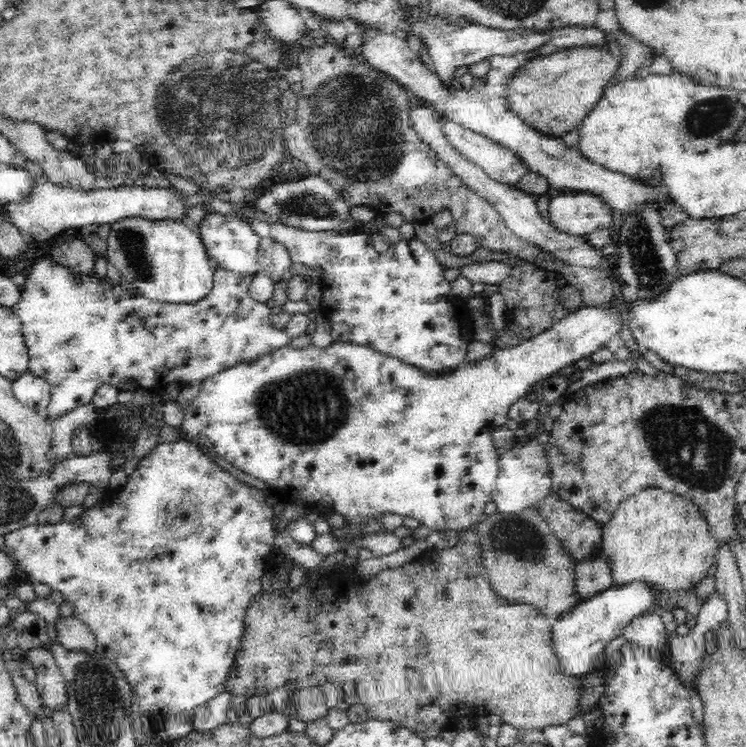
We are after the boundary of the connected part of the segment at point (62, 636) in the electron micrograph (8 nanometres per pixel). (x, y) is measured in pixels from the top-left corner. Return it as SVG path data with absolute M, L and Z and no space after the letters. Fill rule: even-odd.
M75 615L58 618L56 622L57 641L70 652L96 653L96 639L92 630Z

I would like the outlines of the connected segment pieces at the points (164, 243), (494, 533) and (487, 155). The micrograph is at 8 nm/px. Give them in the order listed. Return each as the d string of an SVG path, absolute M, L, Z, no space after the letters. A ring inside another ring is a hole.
M124 218L112 224L107 236L107 259L119 270L123 282L128 282L146 299L172 304L198 303L213 287L214 270L208 265L208 255L199 231L190 230L182 221Z
M488 510L476 526L480 539L482 564L496 595L514 604L527 604L537 608L548 618L560 618L571 612L581 600L575 594L575 567L577 563L552 534L548 522L536 510L497 512Z
M442 118L445 136L458 154L466 156L492 179L505 185L515 186L529 171L524 161L506 148L497 146L490 138Z

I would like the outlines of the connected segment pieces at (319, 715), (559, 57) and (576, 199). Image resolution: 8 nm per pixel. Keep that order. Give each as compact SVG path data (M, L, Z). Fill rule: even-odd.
M308 686L291 691L287 703L289 708L295 704L297 715L306 724L324 719L329 711L321 686Z
M606 45L550 50L517 69L506 89L506 103L509 111L529 127L544 136L561 137L581 127L581 122L596 107L619 66L620 56L616 48Z
M588 191L552 192L549 206L550 224L572 236L588 236L595 230L613 226L613 210L598 195Z

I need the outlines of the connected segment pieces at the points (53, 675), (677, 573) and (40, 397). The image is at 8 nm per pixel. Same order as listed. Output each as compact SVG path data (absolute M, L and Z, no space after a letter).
M36 647L26 650L24 654L35 669L35 683L44 706L53 711L66 707L67 684L51 649Z
M658 487L645 488L619 504L612 518L603 525L602 544L603 555L609 561L614 585L648 584L649 588L660 593L692 589L709 574L708 570L715 563L719 547L716 538L713 538L708 530L708 522L702 511L692 499Z
M28 370L12 381L12 392L20 404L45 413L51 399L52 387L48 381L34 376Z

